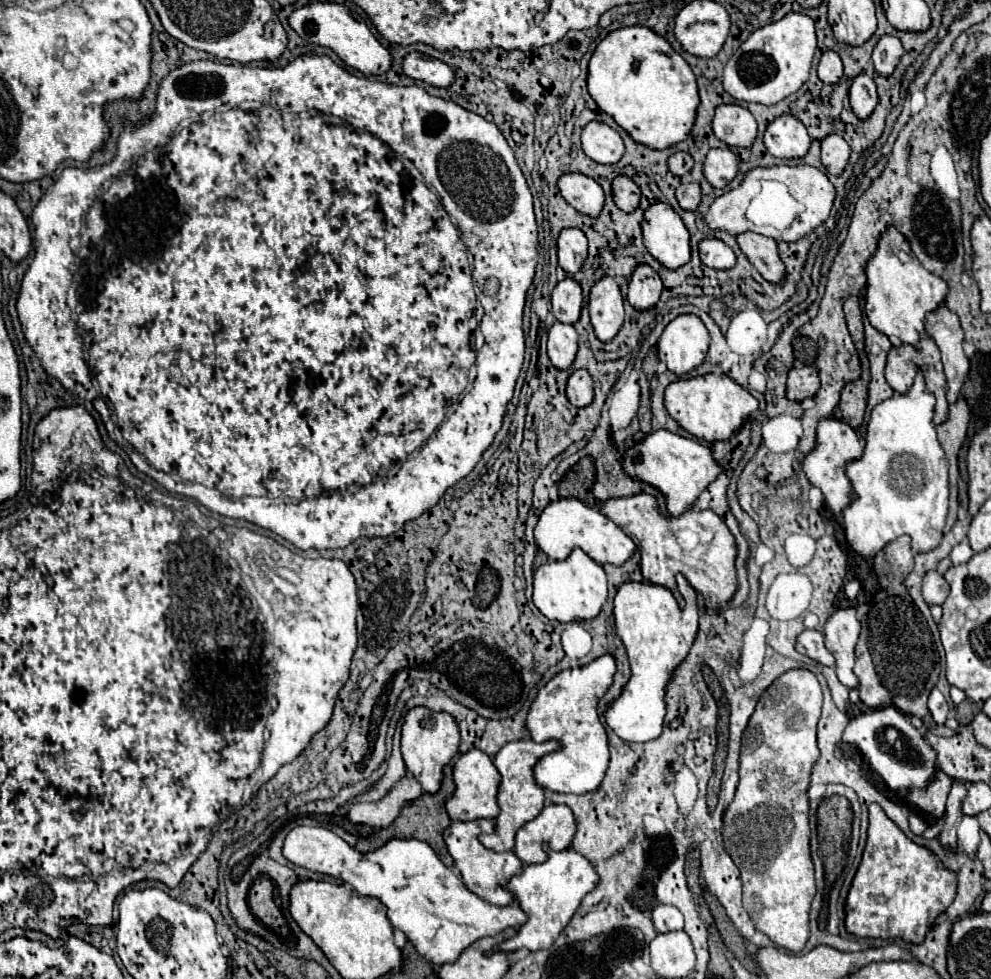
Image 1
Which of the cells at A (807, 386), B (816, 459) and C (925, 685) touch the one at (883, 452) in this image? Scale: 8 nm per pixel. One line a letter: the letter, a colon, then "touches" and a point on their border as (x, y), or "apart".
A: apart
B: touches (849, 478)
C: touches (895, 539)

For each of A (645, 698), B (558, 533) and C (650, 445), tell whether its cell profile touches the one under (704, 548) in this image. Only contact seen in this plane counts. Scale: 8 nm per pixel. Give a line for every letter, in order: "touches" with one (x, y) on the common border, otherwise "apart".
A: touches (676, 585)
B: touches (617, 525)
C: touches (680, 515)

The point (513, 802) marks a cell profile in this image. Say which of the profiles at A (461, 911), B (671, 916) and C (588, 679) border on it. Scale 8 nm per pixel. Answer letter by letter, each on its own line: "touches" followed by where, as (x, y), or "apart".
A: apart
B: apart
C: touches (543, 756)

